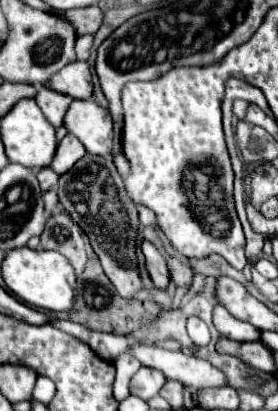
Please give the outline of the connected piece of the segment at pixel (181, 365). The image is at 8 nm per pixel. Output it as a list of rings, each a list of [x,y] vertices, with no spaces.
[[[137,345],[131,349],[133,355],[145,367],[159,369],[167,379],[179,381],[187,387],[217,387],[225,385],[225,377],[219,369],[215,369],[209,361],[199,359],[195,355],[185,355],[181,351],[165,351],[151,345]]]

